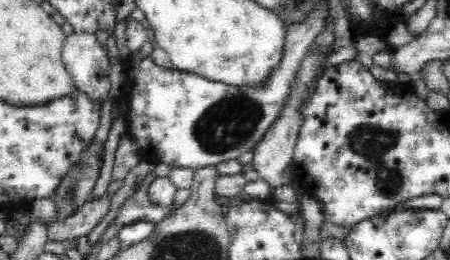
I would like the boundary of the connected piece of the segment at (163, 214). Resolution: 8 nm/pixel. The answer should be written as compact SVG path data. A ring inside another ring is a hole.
M148 181L141 182L133 196L127 199L118 210L114 220L119 228L139 220L158 224L175 211L172 205L160 206L151 202L147 195L147 184Z

